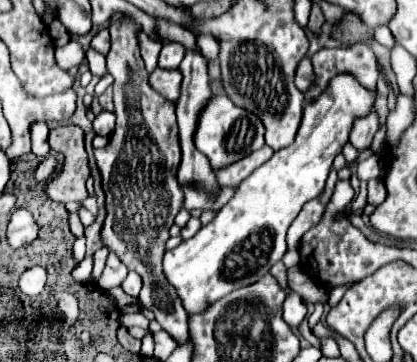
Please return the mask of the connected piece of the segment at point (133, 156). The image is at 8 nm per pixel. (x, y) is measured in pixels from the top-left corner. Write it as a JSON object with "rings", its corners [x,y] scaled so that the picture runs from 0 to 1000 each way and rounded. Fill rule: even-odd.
{"rings":[[[302,50],[297,61],[264,66],[264,99],[269,127],[254,149],[254,188],[259,204],[273,210],[273,315],[278,315],[278,354],[264,370],[259,403],[225,414],[225,436],[245,486],[245,519],[254,536],[254,608],[240,641],[245,674],[273,696],[302,740],[331,751],[341,762],[341,801],[336,801],[336,834],[360,851],[379,884],[379,895],[417,928],[427,950],[441,950],[451,939],[451,867],[441,845],[432,840],[432,823],[412,785],[403,785],[393,751],[388,751],[388,707],[398,696],[398,663],[408,657],[408,624],[417,619],[422,591],[436,575],[441,536],[422,497],[427,475],[427,442],[432,442],[432,392],[427,392],[427,348],[417,320],[417,282],[388,271],[379,254],[369,254],[355,232],[355,199],[345,188],[345,166],[336,155],[326,88],[336,72]]]}

